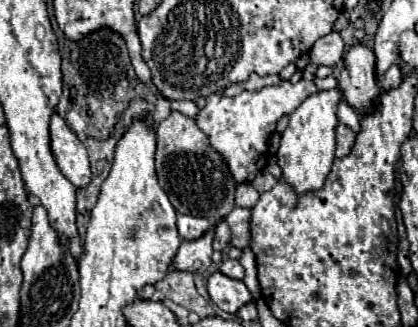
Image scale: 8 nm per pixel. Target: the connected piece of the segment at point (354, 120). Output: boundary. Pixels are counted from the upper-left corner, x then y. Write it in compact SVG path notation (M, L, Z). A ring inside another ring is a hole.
M341 100L341 102L337 104L337 118L339 118L339 122L343 122L345 126L349 126L353 132L359 132L359 114L357 114L345 100Z

